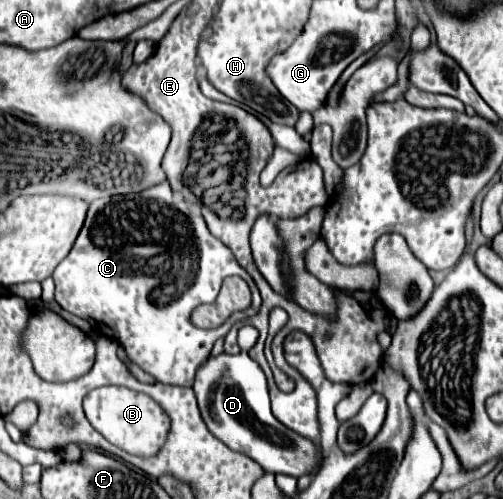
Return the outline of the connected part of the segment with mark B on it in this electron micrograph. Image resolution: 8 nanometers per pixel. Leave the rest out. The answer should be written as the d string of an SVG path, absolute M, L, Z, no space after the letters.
M108 385L108 387L98 387L90 391L90 395L86 395L84 399L84 413L88 421L94 425L94 429L100 431L110 443L138 457L156 455L166 443L166 437L170 431L168 413L148 395L132 391L128 387Z

